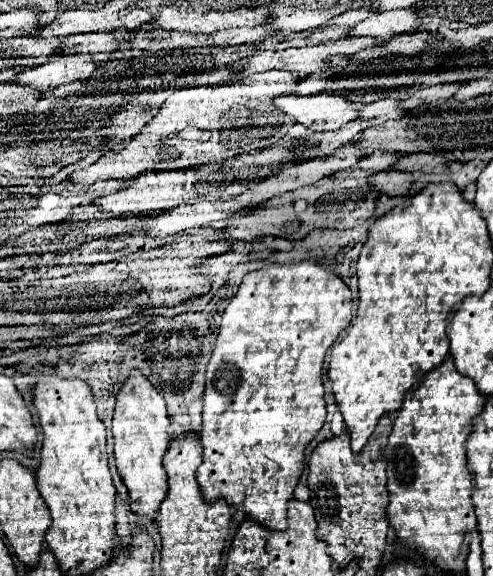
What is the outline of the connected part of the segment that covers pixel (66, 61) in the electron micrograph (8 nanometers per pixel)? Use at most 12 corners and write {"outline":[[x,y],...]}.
{"outline":[[119,54],[61,56],[17,76],[17,84],[47,90],[93,72]]}

